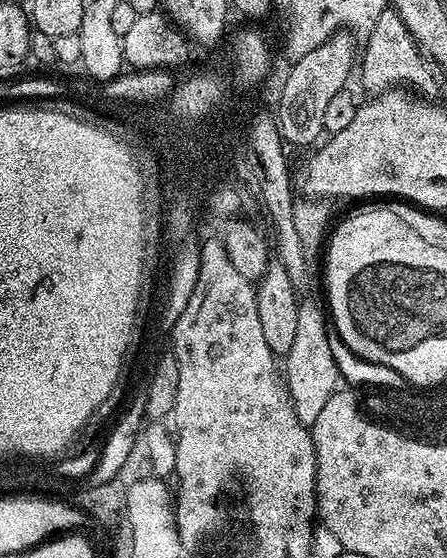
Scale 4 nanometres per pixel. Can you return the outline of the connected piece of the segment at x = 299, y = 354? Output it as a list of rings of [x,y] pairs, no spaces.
[[[307,302],[301,303],[298,310],[298,330],[294,337],[294,346],[290,348],[282,364],[282,372],[286,377],[286,387],[295,407],[295,413],[298,414],[299,420],[308,427],[311,427],[312,421],[318,418],[319,412],[326,406],[327,399],[342,384],[340,371],[334,362],[334,354],[330,354],[330,338],[328,337],[330,324],[326,319],[325,309],[321,308],[315,308]]]

